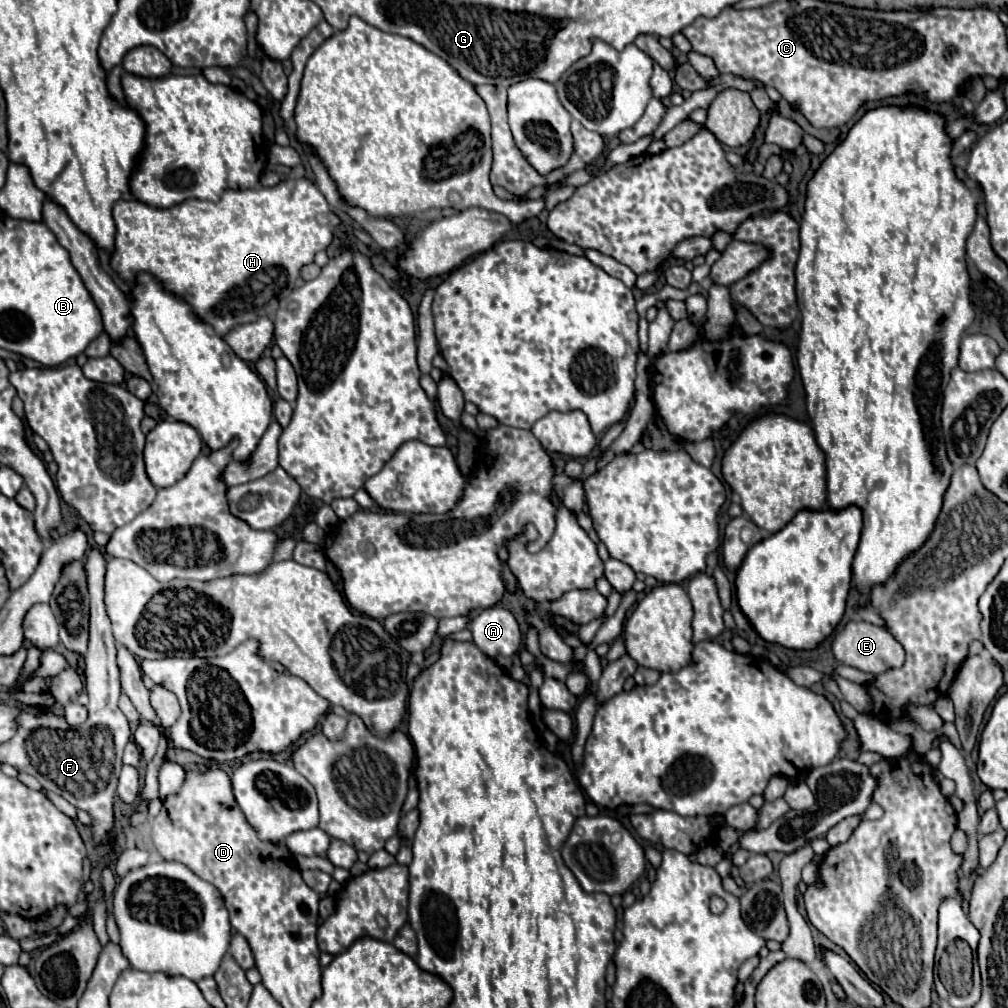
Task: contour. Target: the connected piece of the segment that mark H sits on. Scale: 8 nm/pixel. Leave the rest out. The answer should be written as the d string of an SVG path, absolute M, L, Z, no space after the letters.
M305 177L285 179L275 187L259 189L227 189L219 201L189 199L171 209L149 207L141 201L117 201L113 209L117 225L115 253L111 257L113 269L125 281L135 281L139 271L155 275L165 289L181 295L197 313L213 325L217 335L225 335L233 325L255 321L257 317L273 317L279 301L289 297L301 269L315 261L319 251L325 251L341 219L331 211L327 199L317 185Z

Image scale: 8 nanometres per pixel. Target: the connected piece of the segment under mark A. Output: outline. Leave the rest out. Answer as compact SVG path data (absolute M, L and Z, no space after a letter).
M489 607L477 613L469 629L473 633L473 643L489 657L495 655L515 655L521 645L521 631L511 611L503 607Z

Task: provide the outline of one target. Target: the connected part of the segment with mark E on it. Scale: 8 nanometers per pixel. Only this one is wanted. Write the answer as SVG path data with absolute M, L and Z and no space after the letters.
M849 621L847 627L835 635L833 639L833 655L843 663L843 665L849 665L849 667L855 667L855 669L861 669L865 673L873 673L873 675L881 675L889 669L897 669L897 667L903 667L905 663L905 649L903 645L883 627L877 627L877 625L871 625L867 621Z

